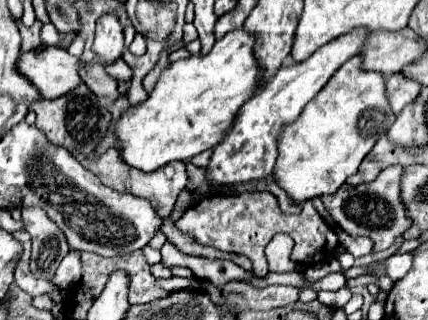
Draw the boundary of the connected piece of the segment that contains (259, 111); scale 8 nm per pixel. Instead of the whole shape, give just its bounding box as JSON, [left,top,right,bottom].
[206,28,366,184]

